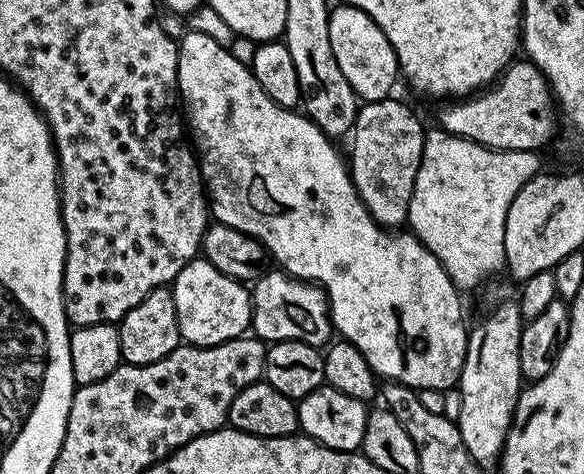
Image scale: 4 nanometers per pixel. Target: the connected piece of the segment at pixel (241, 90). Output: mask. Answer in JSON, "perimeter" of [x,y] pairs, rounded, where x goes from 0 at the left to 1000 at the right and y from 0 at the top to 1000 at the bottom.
{"perimeter":[[[324,63],[320,72],[322,76],[315,84],[310,80],[305,91],[305,171],[301,181],[307,207],[312,211],[313,232],[318,236],[318,268],[325,278],[327,300],[337,312],[342,308],[349,316],[349,329],[344,325],[339,342],[342,365],[353,388],[361,460],[372,470],[385,470],[428,500],[435,500],[459,527],[461,540],[471,553],[474,546],[479,553],[474,557],[503,586],[553,605],[568,660],[568,688],[579,700],[580,713],[606,726],[620,745],[620,753],[627,753],[627,762],[652,802],[693,808],[695,814],[717,821],[721,827],[760,825],[765,816],[779,819],[788,804],[805,698],[800,688],[795,692],[795,656],[788,650],[789,616],[771,593],[764,568],[757,568],[750,542],[743,542],[743,534],[736,534],[736,525],[729,525],[729,517],[709,492],[700,492],[692,483],[666,492],[652,473],[646,470],[616,409],[610,405],[610,392],[591,329],[587,335],[575,321],[575,310],[568,304],[574,300],[557,285],[551,272],[545,272],[545,264],[534,257],[526,241],[507,230],[478,226],[454,196],[449,179],[442,179],[426,135],[423,131],[409,133],[387,101],[377,99],[378,84],[375,80],[348,74],[342,65],[330,63]]]}

